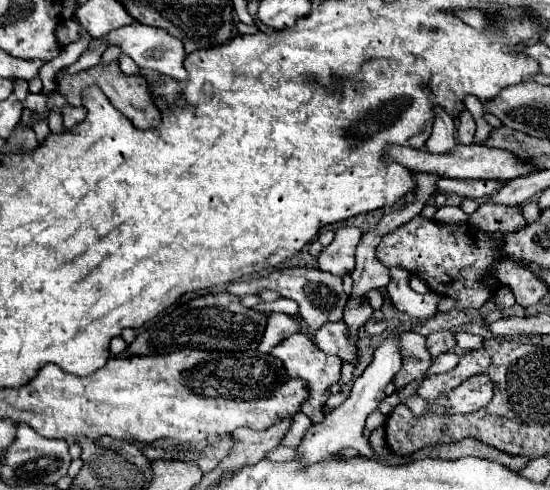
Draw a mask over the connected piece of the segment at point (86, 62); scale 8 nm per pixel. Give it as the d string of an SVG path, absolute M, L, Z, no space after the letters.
M102 44L102 46L98 46L98 48L92 48L92 50L84 52L84 54L78 58L78 62L74 62L72 66L68 66L64 72L68 72L68 74L78 74L78 72L82 72L82 70L86 70L86 68L92 68L92 66L100 64L100 56L102 56L104 50L106 50L106 46Z

